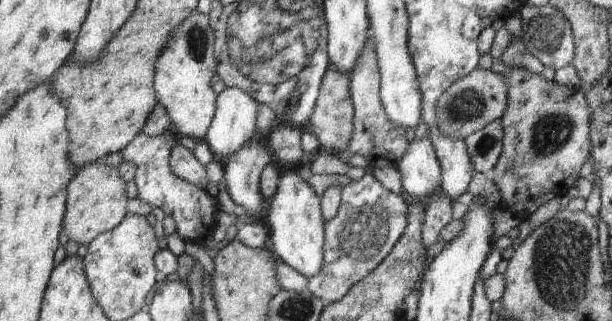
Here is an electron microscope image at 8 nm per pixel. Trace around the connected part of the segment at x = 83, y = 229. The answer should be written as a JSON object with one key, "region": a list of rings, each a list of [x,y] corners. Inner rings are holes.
{"region":[[[99,161],[83,166],[67,185],[67,209],[63,226],[69,240],[89,245],[97,235],[111,231],[128,214],[126,183],[119,170]]]}

